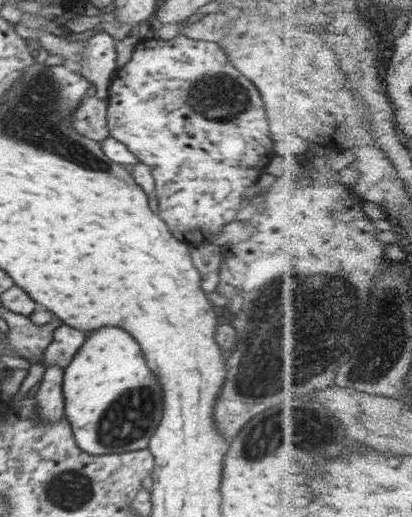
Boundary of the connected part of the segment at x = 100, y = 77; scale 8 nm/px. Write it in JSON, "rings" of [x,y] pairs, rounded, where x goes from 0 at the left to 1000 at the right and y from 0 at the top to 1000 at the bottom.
{"rings":[[[252,60],[201,81],[209,116],[189,143],[233,166],[238,191],[262,191],[260,174],[284,137],[279,85],[282,77]]]}

